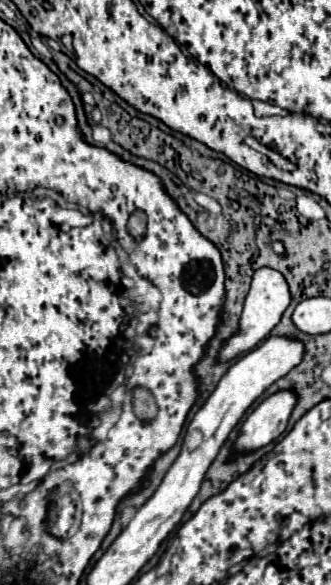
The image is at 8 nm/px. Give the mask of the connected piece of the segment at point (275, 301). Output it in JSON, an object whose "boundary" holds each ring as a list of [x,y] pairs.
{"boundary":[[[261,267],[253,273],[253,281],[251,281],[251,289],[245,297],[245,305],[243,305],[243,313],[241,313],[241,331],[233,337],[233,341],[227,341],[219,353],[219,361],[229,361],[241,353],[251,351],[259,341],[263,341],[271,329],[281,321],[281,315],[285,313],[285,309],[291,303],[291,293],[289,293],[289,285],[285,281],[285,277],[271,269],[271,267]]]}

